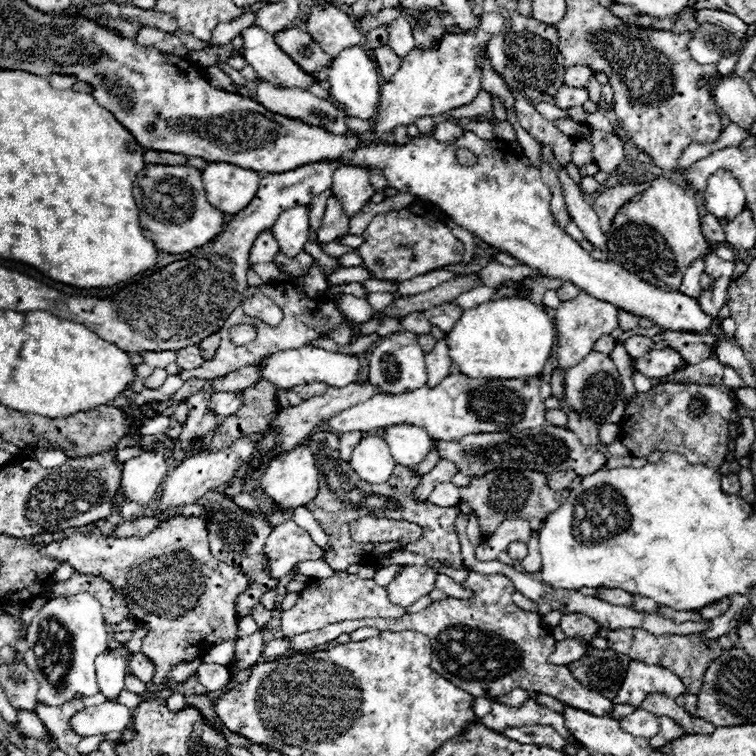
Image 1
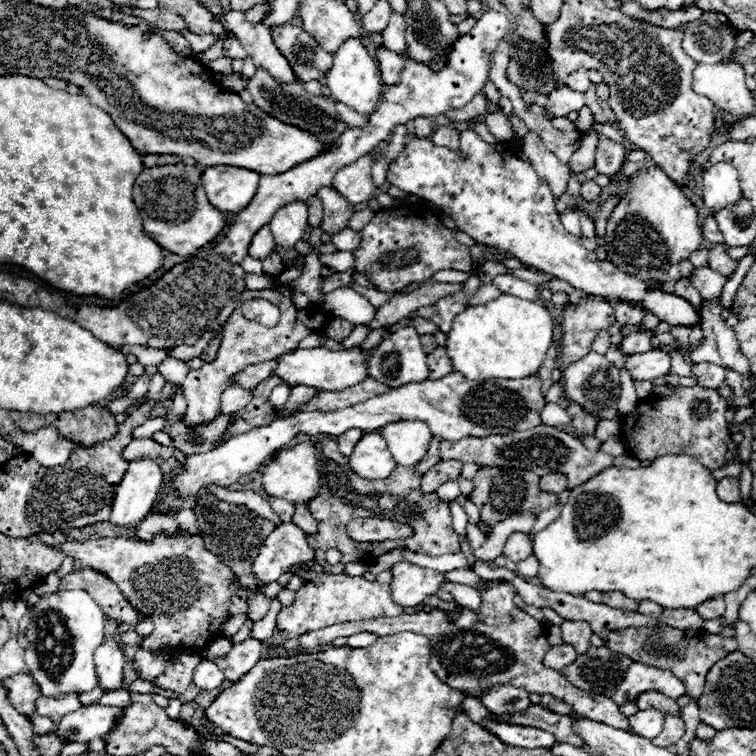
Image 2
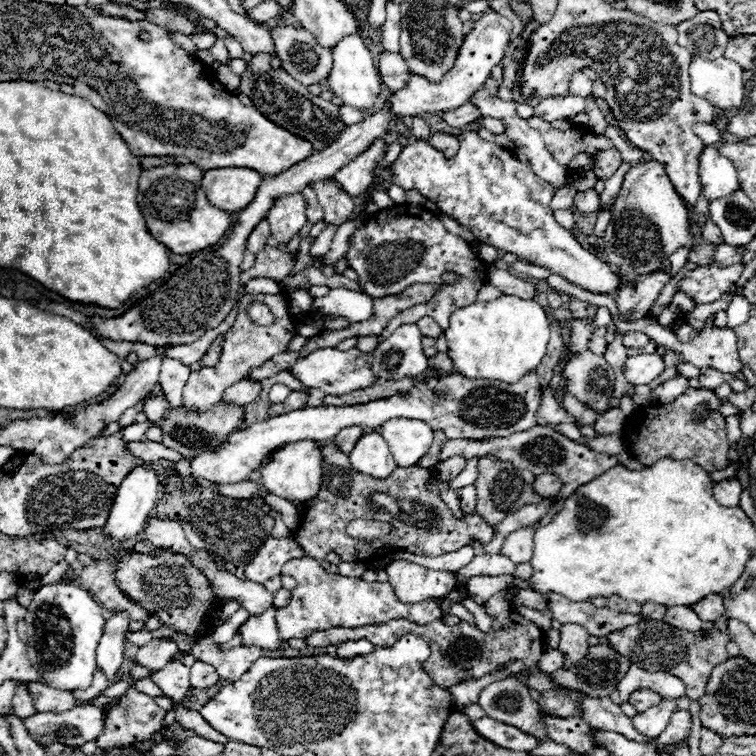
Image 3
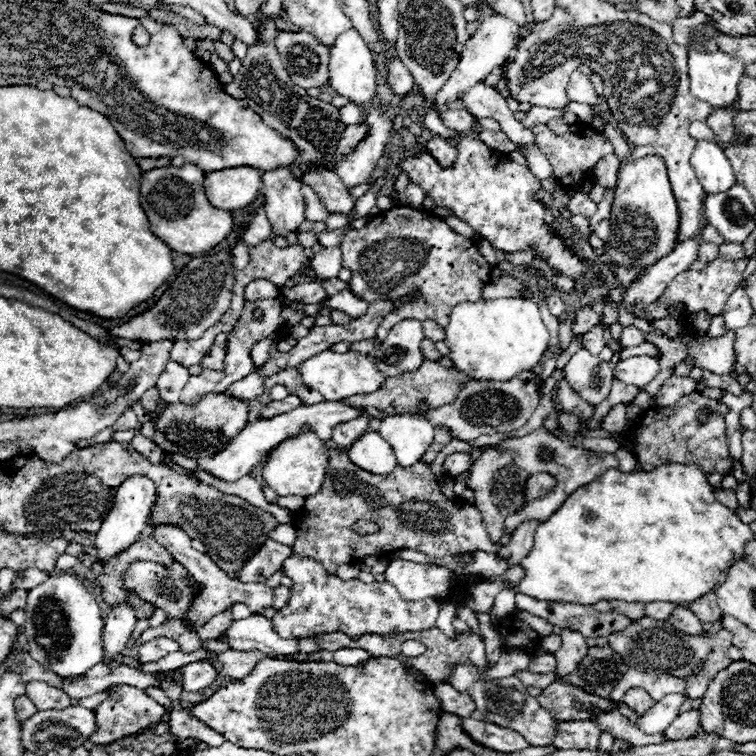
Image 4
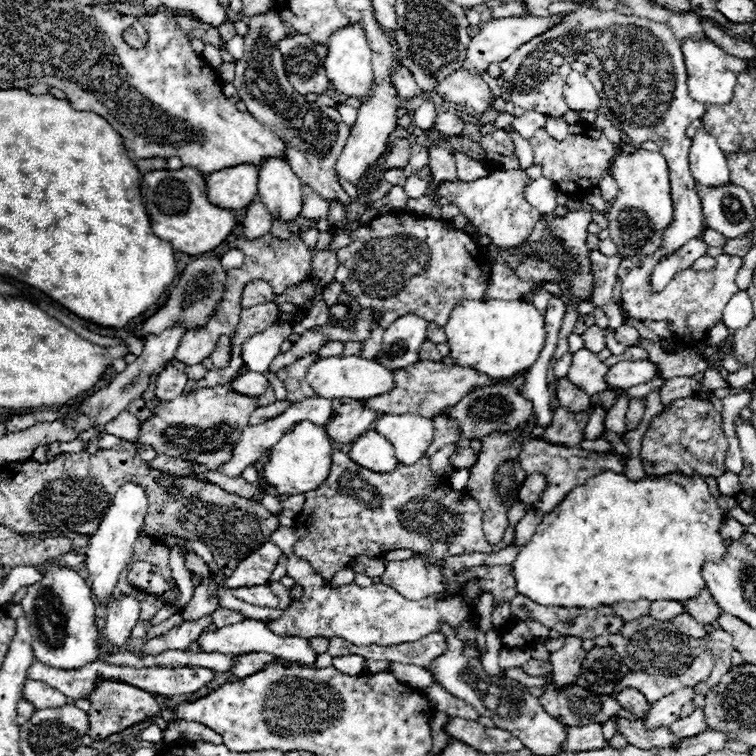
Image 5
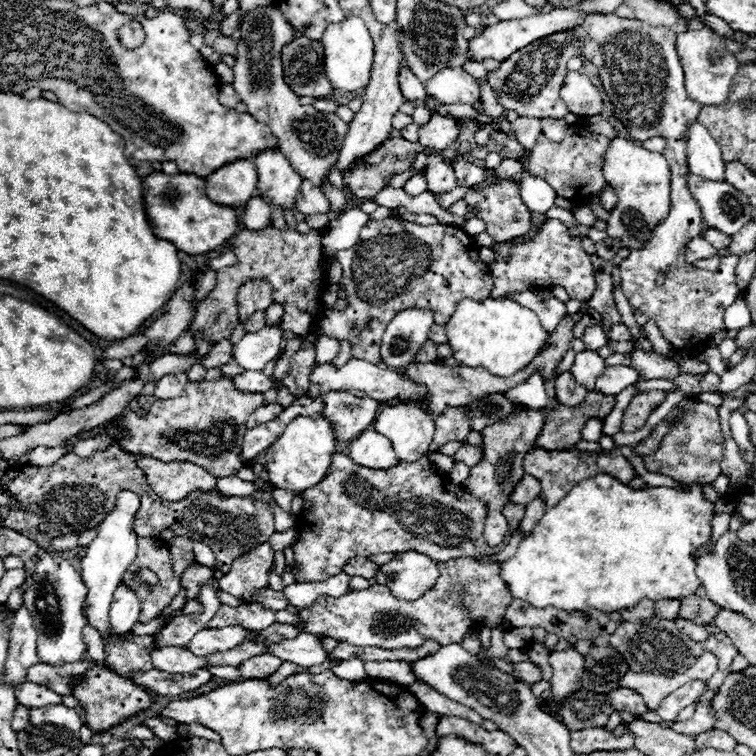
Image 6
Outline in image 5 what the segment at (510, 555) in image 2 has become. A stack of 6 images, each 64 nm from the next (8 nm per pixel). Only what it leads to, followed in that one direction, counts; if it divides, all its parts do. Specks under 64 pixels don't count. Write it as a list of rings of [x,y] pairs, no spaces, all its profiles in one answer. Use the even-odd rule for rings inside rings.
[[[528,512],[528,514],[516,524],[516,528],[514,528],[514,544],[516,544],[518,550],[522,550],[522,548],[530,542],[530,538],[534,536],[536,526],[538,526],[540,522],[542,522],[542,516],[538,516],[538,514],[534,514],[534,512]]]

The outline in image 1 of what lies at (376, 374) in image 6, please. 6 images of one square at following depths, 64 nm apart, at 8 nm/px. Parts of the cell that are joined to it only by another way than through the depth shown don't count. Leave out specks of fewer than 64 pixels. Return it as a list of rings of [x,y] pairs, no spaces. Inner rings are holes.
[[[316,346],[274,352],[274,354],[266,356],[258,366],[260,366],[262,380],[268,380],[276,388],[284,388],[284,390],[288,390],[292,386],[300,386],[300,384],[310,384],[310,382],[326,382],[328,386],[342,388],[342,386],[354,384],[362,374],[362,364],[358,362],[358,358],[354,358],[350,354],[328,352],[328,350],[316,348]]]

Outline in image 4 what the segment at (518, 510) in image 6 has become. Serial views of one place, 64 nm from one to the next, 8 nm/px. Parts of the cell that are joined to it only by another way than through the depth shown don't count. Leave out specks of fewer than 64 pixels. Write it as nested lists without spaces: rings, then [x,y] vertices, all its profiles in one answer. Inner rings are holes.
[[[330,448],[328,458],[326,478],[320,492],[314,494],[314,498],[306,498],[304,508],[294,522],[294,552],[322,562],[328,574],[336,574],[340,564],[356,562],[364,556],[382,556],[386,552],[404,548],[418,550],[430,558],[442,558],[464,550],[498,552],[500,546],[494,546],[490,540],[478,508],[450,504],[444,498],[430,466],[424,462],[416,462],[408,468],[398,466],[394,474],[376,478],[374,474],[366,474],[366,470],[358,470],[358,466],[350,462],[348,454],[340,452],[338,448]],[[374,518],[382,526],[380,534],[358,538],[358,534],[350,530],[356,520],[374,522]]]

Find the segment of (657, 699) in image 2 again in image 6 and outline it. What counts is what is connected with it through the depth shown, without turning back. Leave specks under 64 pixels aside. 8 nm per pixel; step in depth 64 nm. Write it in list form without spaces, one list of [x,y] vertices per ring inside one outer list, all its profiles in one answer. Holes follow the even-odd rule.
[[[618,688],[618,690],[612,690],[608,694],[614,710],[626,710],[626,712],[632,712],[636,716],[642,716],[644,712],[648,712],[648,706],[644,704],[642,696],[630,688]]]

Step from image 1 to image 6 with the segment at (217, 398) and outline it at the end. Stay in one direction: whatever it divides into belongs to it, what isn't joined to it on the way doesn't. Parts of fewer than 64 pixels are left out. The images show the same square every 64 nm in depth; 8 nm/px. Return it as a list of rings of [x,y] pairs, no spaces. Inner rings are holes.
[[[244,372],[240,376],[234,376],[232,382],[234,382],[234,386],[238,386],[238,390],[256,392],[256,394],[262,394],[268,388],[274,386],[272,380],[266,374],[262,374],[262,372]]]

